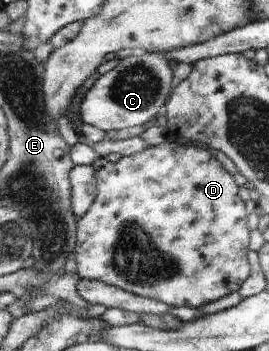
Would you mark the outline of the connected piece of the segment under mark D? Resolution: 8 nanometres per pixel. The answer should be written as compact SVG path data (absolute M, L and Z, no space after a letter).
M163 142L149 147L134 156L122 156L112 163L104 157L98 157L92 163L97 176L96 202L89 213L79 219L78 246L76 247L77 274L81 279L102 281L110 286L129 293L154 299L172 307L188 307L201 309L204 305L215 303L230 293L240 292L242 285L250 278L252 266L249 263L250 229L248 227L248 211L240 197L240 187L234 177L224 169L224 165L204 148L189 147L177 142Z

